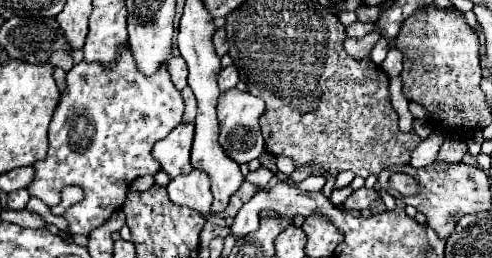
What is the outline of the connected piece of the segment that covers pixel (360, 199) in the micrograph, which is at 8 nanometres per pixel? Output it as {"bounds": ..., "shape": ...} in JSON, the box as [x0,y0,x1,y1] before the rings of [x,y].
{"bounds":[341,187,379,211],"shape":[[[361,187],[357,189],[343,205],[341,209],[345,211],[353,211],[353,209],[367,209],[375,199],[379,199],[379,193],[375,189],[367,189],[367,187]]]}

